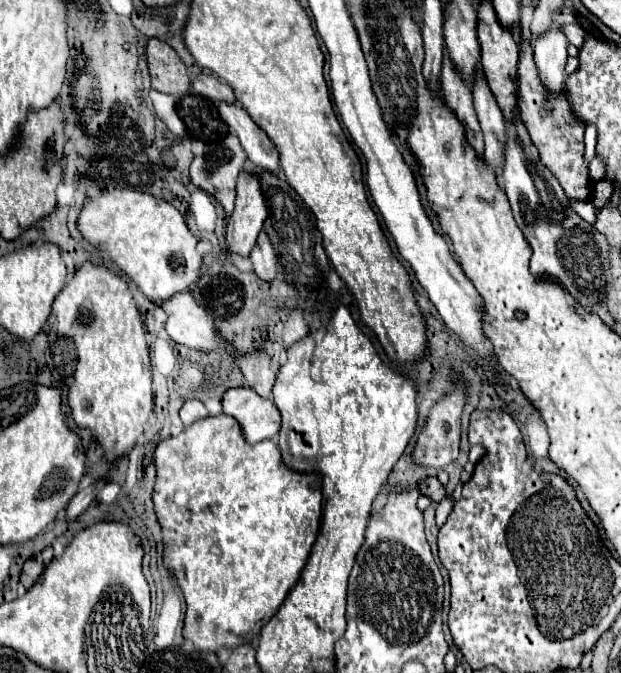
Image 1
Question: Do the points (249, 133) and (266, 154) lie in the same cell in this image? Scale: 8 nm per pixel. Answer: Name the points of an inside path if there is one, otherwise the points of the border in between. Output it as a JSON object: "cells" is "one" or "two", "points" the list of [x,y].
{"cells":"one","points":[[255,148]]}

